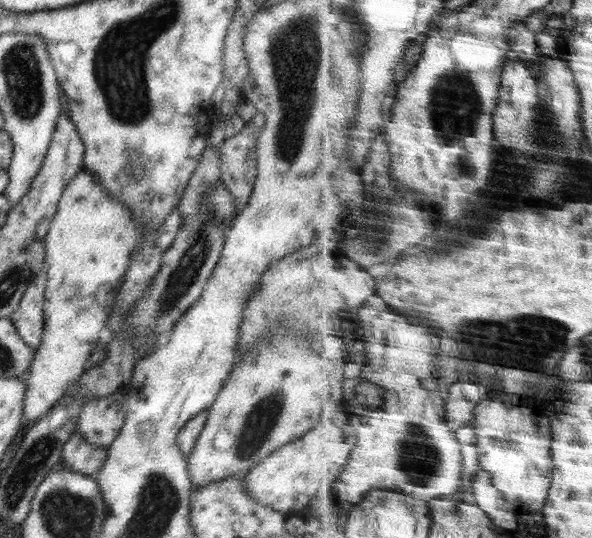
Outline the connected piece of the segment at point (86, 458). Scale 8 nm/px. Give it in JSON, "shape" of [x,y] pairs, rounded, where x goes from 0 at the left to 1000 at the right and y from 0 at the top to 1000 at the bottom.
{"shape":[[[123,803],[106,825],[101,864],[125,875],[160,887],[181,853],[182,833],[166,833],[145,822],[137,807]]]}

